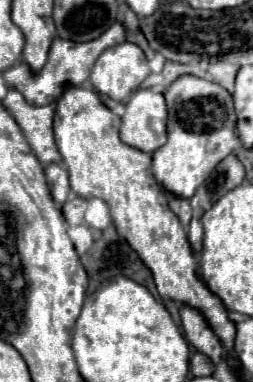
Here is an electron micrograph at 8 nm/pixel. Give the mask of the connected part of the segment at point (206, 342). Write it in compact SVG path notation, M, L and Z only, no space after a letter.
M182 305L182 327L186 333L186 339L204 355L208 355L208 359L218 365L222 361L222 343L220 339L214 335L214 331L210 331L206 319L202 317L200 311Z

